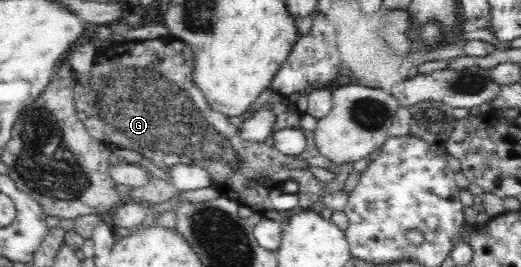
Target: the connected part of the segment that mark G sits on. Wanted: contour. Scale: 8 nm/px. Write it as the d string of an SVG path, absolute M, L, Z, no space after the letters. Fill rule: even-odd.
M173 36L149 39L149 41L125 42L115 44L106 50L98 50L92 67L90 84L81 86L77 83L75 87L74 101L78 119L84 123L91 137L103 143L109 143L112 147L137 151L164 172L167 171L167 167L177 165L177 163L198 165L207 170L212 186L220 196L228 197L241 205L249 205L255 212L263 213L269 209L274 209L269 200L269 192L273 187L276 187L282 181L287 181L287 179L296 179L299 183L299 201L301 201L293 209L285 211L284 214L287 218L295 215L295 213L301 213L305 209L310 209L309 207L315 201L322 201L325 196L345 187L347 178L354 172L353 162L333 163L324 155L321 155L314 140L313 130L307 130L307 151L303 155L299 155L299 159L307 161L310 169L290 167L292 161L296 160L296 156L283 155L274 146L273 137L276 131L297 129L305 133L305 129L301 126L303 114L288 96L281 95L267 87L259 93L256 101L251 103L251 106L241 116L227 118L225 115L211 110L206 95L194 82L194 58L195 54L193 54L191 46ZM261 109L271 111L276 118L269 137L266 137L263 143L241 140L237 136L237 129L243 124L243 121L250 119ZM313 167L324 167L329 171L334 171L336 180L328 183L328 185L321 184L312 174L311 168ZM249 179L266 179L269 183L257 188L247 188L245 182Z

